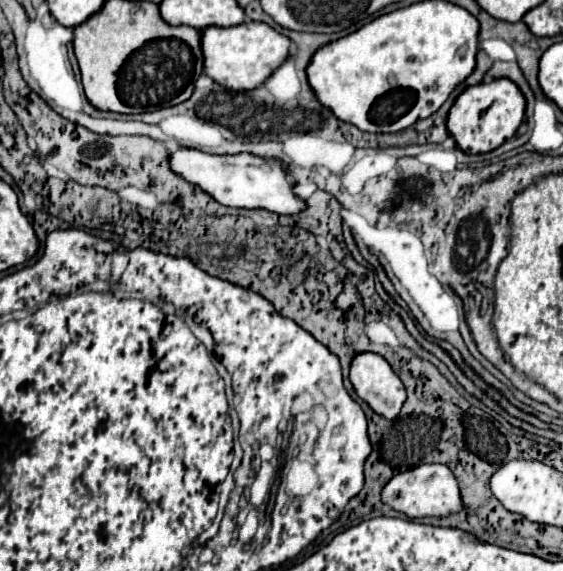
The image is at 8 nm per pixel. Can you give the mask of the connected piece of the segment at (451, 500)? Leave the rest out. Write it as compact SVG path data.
M419 465L405 473L397 473L383 485L381 501L391 509L405 513L411 519L443 517L443 515L461 511L459 487L447 465Z

